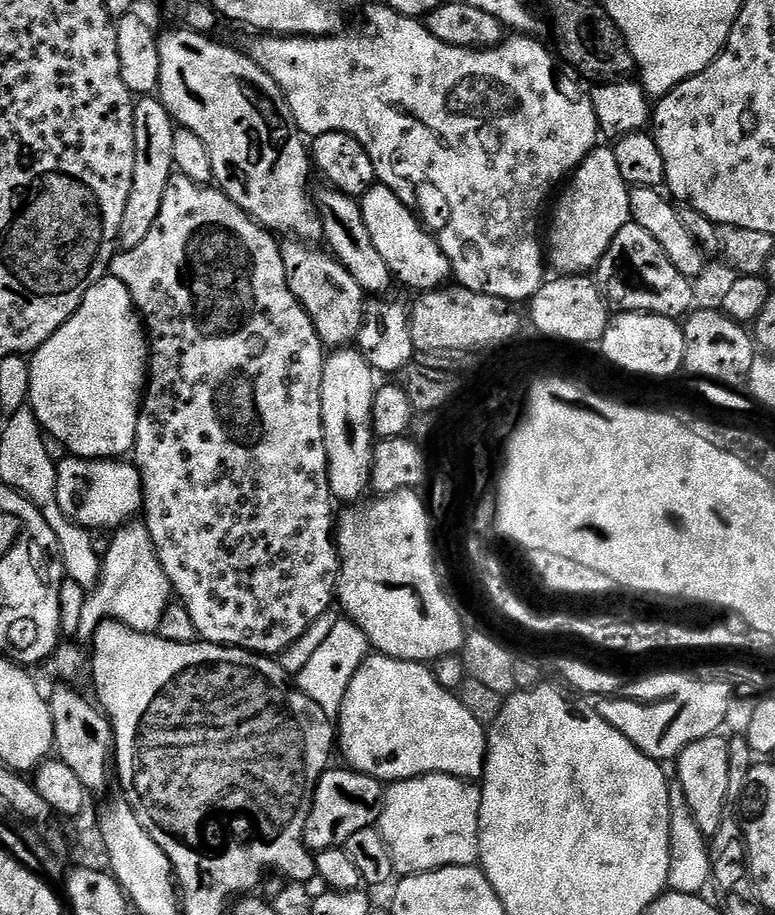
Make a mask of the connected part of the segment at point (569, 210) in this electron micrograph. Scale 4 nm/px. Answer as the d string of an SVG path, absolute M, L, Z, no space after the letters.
M602 144L592 149L562 191L564 192L554 212L550 242L548 241L548 262L561 275L586 274L595 269L615 235L631 221L631 189L619 173L615 151Z

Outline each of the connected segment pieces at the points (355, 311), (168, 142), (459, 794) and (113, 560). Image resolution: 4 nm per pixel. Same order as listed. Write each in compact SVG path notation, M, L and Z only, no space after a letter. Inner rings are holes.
M295 238L285 239L280 245L282 266L286 270L286 286L290 286L290 294L298 298L320 341L329 349L339 350L355 341L362 326L366 294L362 286L354 282L350 270L341 266L331 251L321 248Z
M155 95L141 96L134 104L134 178L126 210L122 210L119 247L132 252L150 234L158 210L162 210L162 194L174 174L174 134L177 125L166 106Z
M430 774L429 776L415 776L412 780L398 780L387 785L382 796L382 811L378 821L378 827L386 846L392 855L392 867L400 874L413 874L430 872L444 867L466 867L475 865L480 858L480 811L482 810L482 794L479 787L471 780L460 780L456 776L446 774Z
M129 522L121 524L111 536L108 549L102 552L100 580L86 596L82 608L75 636L80 642L91 641L104 620L117 620L135 632L155 633L165 610L174 600L172 583L170 578L166 578L166 570L162 570L162 562L158 562L148 527L142 522Z

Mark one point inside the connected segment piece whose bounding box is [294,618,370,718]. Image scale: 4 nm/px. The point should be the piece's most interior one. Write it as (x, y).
(326, 677)

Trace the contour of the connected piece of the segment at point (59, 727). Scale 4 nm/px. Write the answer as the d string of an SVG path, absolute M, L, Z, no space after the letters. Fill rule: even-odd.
M57 686L47 697L50 718L54 722L54 752L70 770L74 770L85 793L100 792L108 784L108 771L114 768L114 733L112 721L83 691Z

